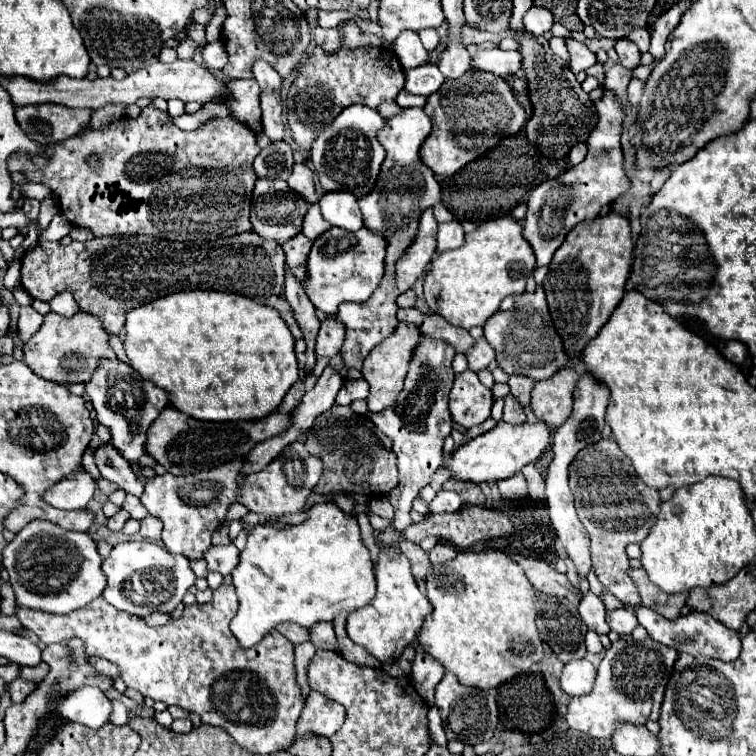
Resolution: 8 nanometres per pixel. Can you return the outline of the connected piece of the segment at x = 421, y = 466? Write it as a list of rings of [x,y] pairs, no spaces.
[[[422,337],[420,345],[414,351],[414,357],[410,361],[410,369],[406,375],[406,383],[402,393],[398,395],[398,401],[394,407],[384,409],[380,413],[368,413],[368,417],[374,421],[378,431],[382,431],[392,441],[392,451],[398,455],[398,485],[386,493],[390,499],[396,515],[392,521],[392,527],[398,533],[404,533],[404,529],[412,523],[410,509],[412,501],[418,497],[420,489],[430,483],[430,477],[434,471],[442,465],[442,443],[444,437],[452,431],[452,415],[448,411],[448,393],[454,381],[452,373],[452,359],[454,349],[448,343]]]

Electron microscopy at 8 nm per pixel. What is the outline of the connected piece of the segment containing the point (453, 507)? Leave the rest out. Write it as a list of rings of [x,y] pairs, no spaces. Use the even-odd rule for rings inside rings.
[[[440,491],[436,495],[436,499],[430,503],[430,511],[432,513],[454,513],[458,511],[462,505],[462,499],[458,493],[454,491]]]

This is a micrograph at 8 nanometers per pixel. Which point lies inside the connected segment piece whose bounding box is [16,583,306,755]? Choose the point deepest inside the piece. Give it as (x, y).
(194, 662)

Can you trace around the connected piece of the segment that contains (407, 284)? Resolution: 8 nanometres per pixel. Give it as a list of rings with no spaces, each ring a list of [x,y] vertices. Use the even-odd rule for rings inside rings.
[[[426,209],[420,217],[420,229],[414,243],[400,259],[400,263],[396,263],[396,275],[398,275],[396,283],[400,291],[410,289],[414,281],[426,271],[436,251],[436,229],[438,229],[438,223],[434,219],[434,213],[432,209]]]

